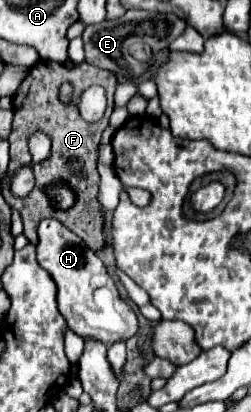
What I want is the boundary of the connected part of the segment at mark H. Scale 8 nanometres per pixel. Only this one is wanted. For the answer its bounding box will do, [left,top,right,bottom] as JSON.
[38,220,138,346]

